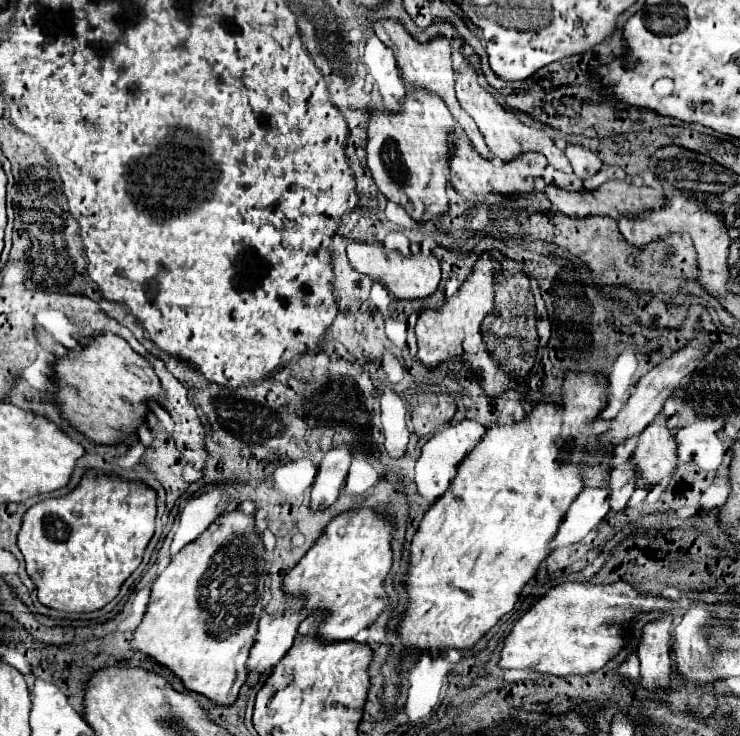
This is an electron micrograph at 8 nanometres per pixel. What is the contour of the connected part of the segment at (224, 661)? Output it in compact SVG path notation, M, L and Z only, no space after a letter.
M230 511L218 517L204 531L204 535L200 535L200 539L188 543L188 547L174 555L172 563L158 575L152 585L146 613L130 647L134 651L142 651L146 657L172 671L188 691L210 699L214 705L232 705L246 681L246 659L254 643L258 617L264 609L262 597L266 571L262 551L262 541L254 527L252 515Z

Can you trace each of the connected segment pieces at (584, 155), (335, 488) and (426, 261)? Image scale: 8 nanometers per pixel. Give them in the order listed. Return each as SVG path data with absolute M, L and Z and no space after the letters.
M568 145L564 153L570 159L576 177L580 177L582 181L596 175L602 167L602 161L594 153L590 153L588 149L582 149L580 145Z
M340 445L330 449L316 473L316 479L312 483L312 493L310 493L310 509L326 509L330 507L336 499L340 489L344 487L344 479L348 475L350 467L350 451L348 447Z
M350 241L348 243L348 261L354 271L368 275L372 281L382 283L394 299L400 301L414 301L414 299L426 299L430 297L438 283L440 283L440 263L434 255L424 253L412 253L408 257L400 253L388 253L382 245L364 243L364 241Z

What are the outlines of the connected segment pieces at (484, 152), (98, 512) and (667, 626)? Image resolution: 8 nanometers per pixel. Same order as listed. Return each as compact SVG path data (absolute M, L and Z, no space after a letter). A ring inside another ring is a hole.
M378 21L374 25L374 31L380 37L380 41L386 43L388 49L392 49L406 85L412 87L412 89L426 89L426 91L442 97L444 103L448 105L450 113L458 121L458 127L472 141L472 147L476 149L476 153L480 157L484 157L484 159L494 159L494 155L488 151L488 147L484 143L484 137L480 135L476 123L472 123L472 117L466 115L466 111L460 107L460 103L458 103L458 99L454 95L454 73L452 73L452 49L450 49L450 43L444 37L438 37L430 45L420 45L410 37L410 33L398 21Z
M86 475L66 497L44 499L30 507L24 515L18 547L26 559L26 573L38 587L38 601L64 613L90 613L108 605L140 565L144 549L154 535L154 517L156 493L150 487L96 475Z
M666 615L660 621L648 623L642 631L642 639L638 643L640 679L642 679L640 683L648 691L668 687L672 675L670 629L672 629L672 617Z

